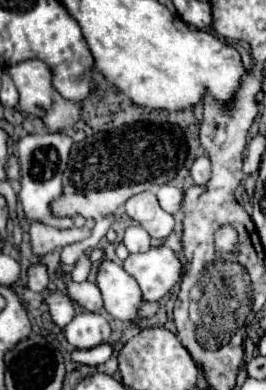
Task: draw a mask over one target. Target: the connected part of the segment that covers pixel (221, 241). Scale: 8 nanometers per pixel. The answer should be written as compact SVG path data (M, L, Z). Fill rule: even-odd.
M221 227L215 235L215 243L219 251L235 251L235 239L237 231L233 227Z

